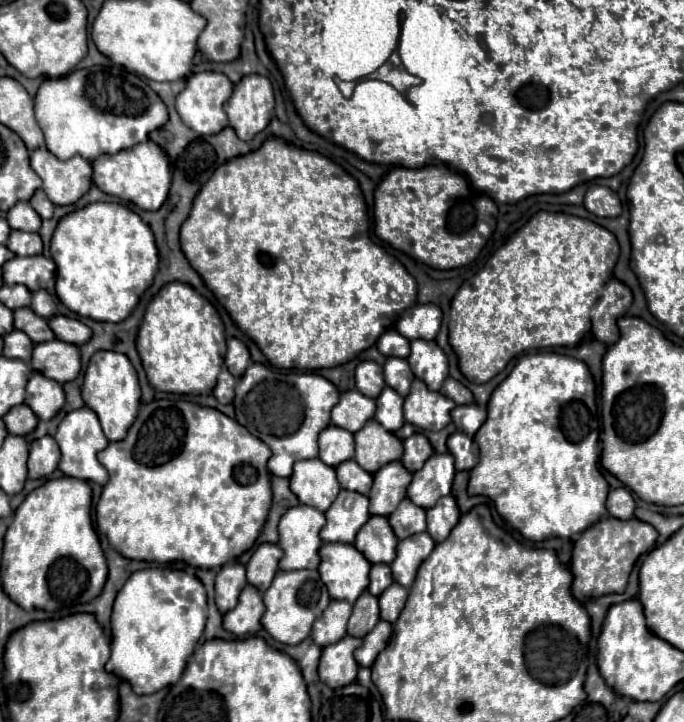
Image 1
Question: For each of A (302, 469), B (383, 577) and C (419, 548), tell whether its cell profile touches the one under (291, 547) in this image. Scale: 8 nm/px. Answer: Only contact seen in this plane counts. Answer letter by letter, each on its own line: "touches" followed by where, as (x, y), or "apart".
A: touches (313, 507)
B: apart
C: apart

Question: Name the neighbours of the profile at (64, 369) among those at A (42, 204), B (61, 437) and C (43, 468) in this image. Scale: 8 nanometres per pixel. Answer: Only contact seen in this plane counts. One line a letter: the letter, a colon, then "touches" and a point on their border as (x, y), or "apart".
A: apart
B: apart
C: apart

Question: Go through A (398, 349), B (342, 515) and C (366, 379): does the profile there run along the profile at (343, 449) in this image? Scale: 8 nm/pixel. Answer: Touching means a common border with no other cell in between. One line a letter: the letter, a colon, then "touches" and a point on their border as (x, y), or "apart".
A: apart
B: apart
C: apart

